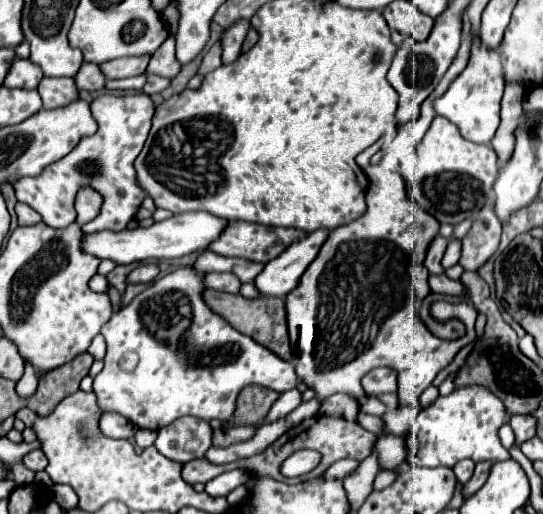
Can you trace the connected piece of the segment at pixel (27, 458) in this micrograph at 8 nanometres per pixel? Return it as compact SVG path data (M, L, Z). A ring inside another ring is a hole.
M33 450L33 452L29 452L29 454L23 456L23 464L25 464L29 470L39 472L39 470L43 470L43 468L47 466L47 462L45 462L45 454L43 454L41 450Z

